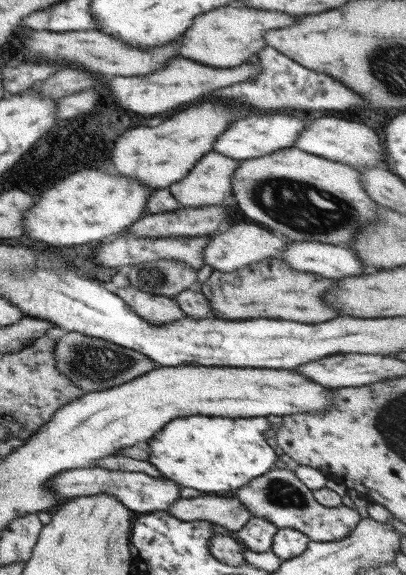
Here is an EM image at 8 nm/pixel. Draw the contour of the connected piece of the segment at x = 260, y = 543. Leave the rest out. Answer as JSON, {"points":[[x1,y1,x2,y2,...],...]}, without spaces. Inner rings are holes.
{"points":[[251,517,243,528,236,531,237,539,249,551,263,553,271,550,273,536,279,528,263,517]]}

